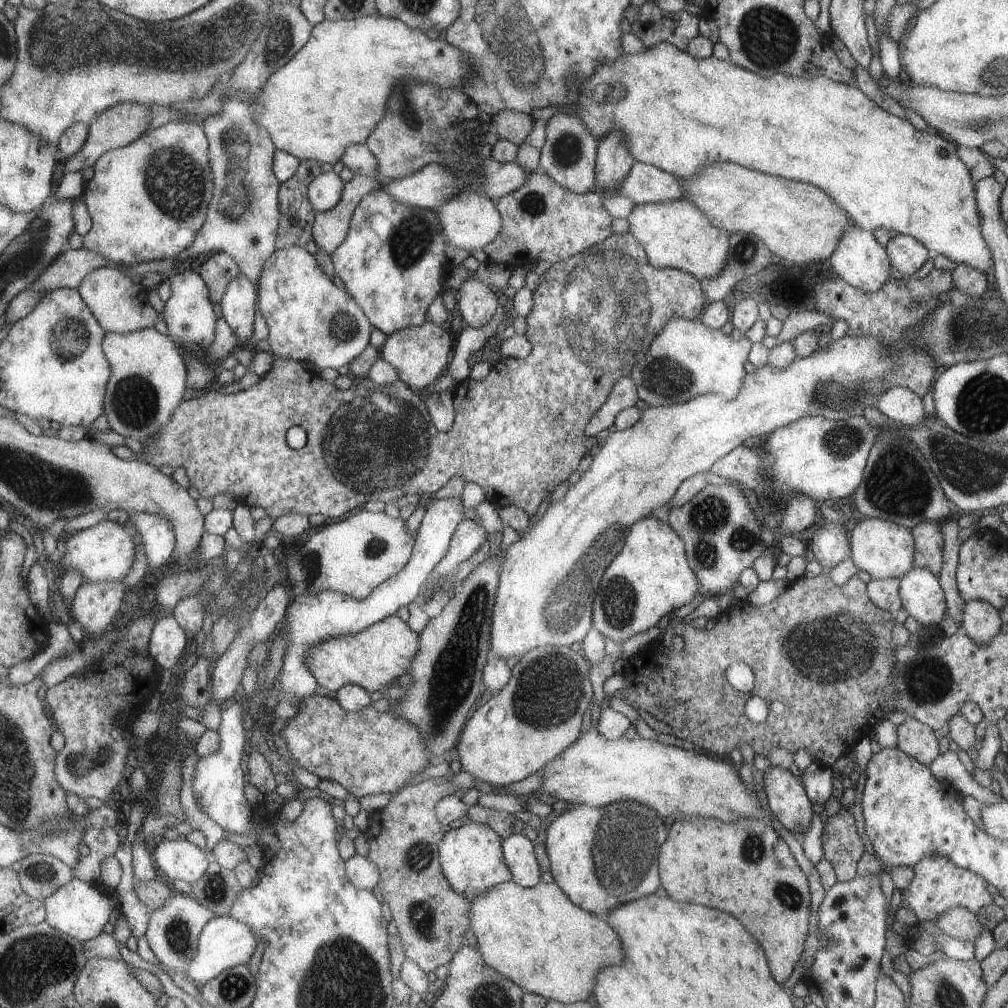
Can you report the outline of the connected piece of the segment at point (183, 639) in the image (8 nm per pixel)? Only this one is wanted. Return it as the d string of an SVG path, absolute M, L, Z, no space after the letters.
M174 613L157 621L152 632L150 652L159 666L171 668L174 665L187 646L187 634Z

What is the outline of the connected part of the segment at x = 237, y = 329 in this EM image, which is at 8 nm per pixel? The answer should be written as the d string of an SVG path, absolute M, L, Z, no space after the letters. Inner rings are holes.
M241 272L227 283L225 292L219 300L223 320L231 328L236 342L247 348L254 348L254 343L250 341L256 300L256 285Z

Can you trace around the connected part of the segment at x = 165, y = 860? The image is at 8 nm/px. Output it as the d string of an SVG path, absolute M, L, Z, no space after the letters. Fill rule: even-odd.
M185 838L163 839L155 849L157 868L172 880L184 880L192 886L208 868L207 853Z

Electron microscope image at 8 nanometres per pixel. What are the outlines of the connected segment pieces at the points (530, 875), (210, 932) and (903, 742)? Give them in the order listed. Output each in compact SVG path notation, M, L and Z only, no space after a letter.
M512 834L503 840L503 855L512 873L512 881L522 887L535 887L539 867L533 856L533 844L525 835Z
M229 914L212 917L205 923L203 930L200 932L197 954L194 956L192 963L187 969L175 976L190 980L198 987L215 978L225 969L247 964L257 942L258 936L249 925L235 920Z
M907 718L902 724L896 726L896 735L896 748L926 767L939 756L938 733L926 724Z

